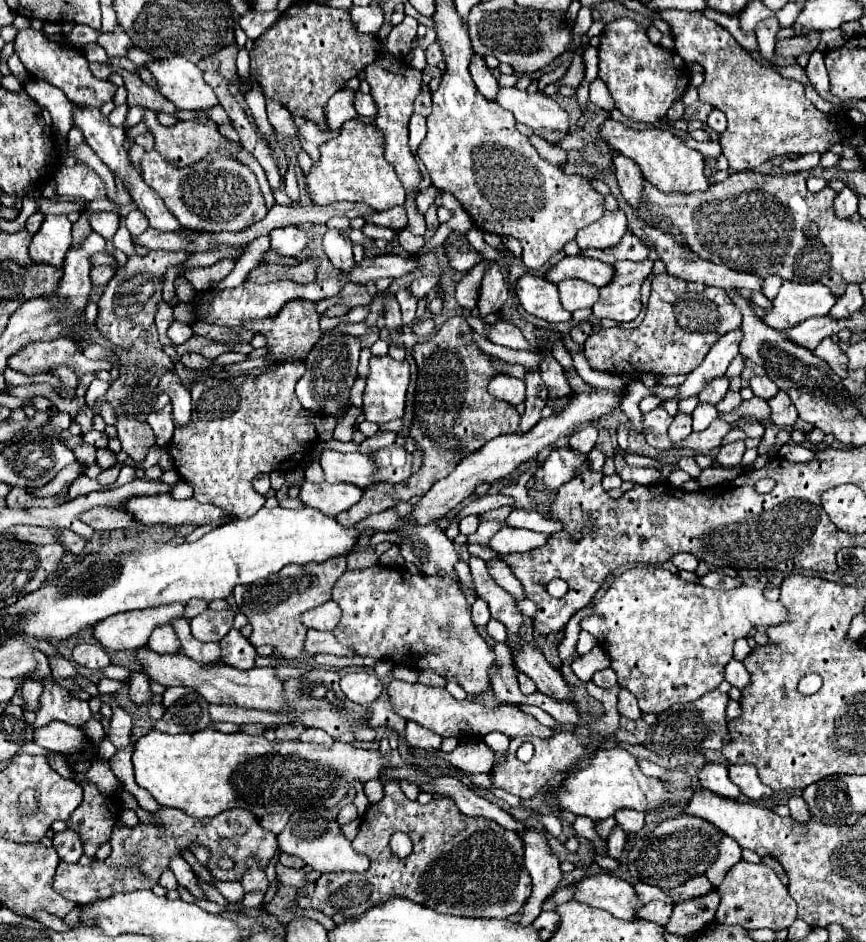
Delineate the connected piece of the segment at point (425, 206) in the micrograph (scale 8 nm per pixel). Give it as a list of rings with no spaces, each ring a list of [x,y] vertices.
[[[431,186],[431,188],[425,190],[423,194],[421,194],[421,192],[417,194],[417,200],[415,200],[415,202],[417,202],[417,212],[419,212],[419,214],[425,214],[425,212],[429,210],[429,206],[435,202],[435,194],[437,194],[437,192],[439,192],[439,190],[437,190],[435,186]]]

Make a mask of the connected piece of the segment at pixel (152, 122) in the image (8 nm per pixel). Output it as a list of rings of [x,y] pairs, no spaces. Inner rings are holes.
[[[145,108],[145,114],[143,114],[143,122],[147,124],[148,131],[155,137],[155,150],[165,156],[171,164],[175,166],[189,166],[189,164],[195,164],[199,160],[203,160],[207,156],[209,150],[215,150],[215,148],[223,148],[227,154],[231,154],[231,144],[219,134],[217,130],[217,124],[213,122],[207,122],[207,124],[201,124],[197,120],[187,120],[187,122],[177,122],[175,126],[163,126],[159,124],[157,120],[157,114],[149,108]]]

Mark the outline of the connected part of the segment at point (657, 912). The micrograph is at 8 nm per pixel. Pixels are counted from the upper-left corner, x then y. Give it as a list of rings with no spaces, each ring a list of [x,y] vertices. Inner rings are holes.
[[[655,900],[655,902],[645,904],[645,906],[637,912],[637,916],[639,916],[639,918],[643,918],[643,920],[659,922],[661,926],[665,926],[665,924],[667,924],[667,920],[669,920],[669,916],[671,916],[671,910],[673,910],[673,904]]]

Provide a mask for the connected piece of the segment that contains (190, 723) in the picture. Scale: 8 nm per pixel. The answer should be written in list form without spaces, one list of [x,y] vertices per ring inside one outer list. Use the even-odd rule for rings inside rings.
[[[191,692],[165,710],[163,718],[155,722],[155,730],[167,734],[193,734],[207,728],[209,724],[211,718],[207,716],[207,700],[201,694]]]

